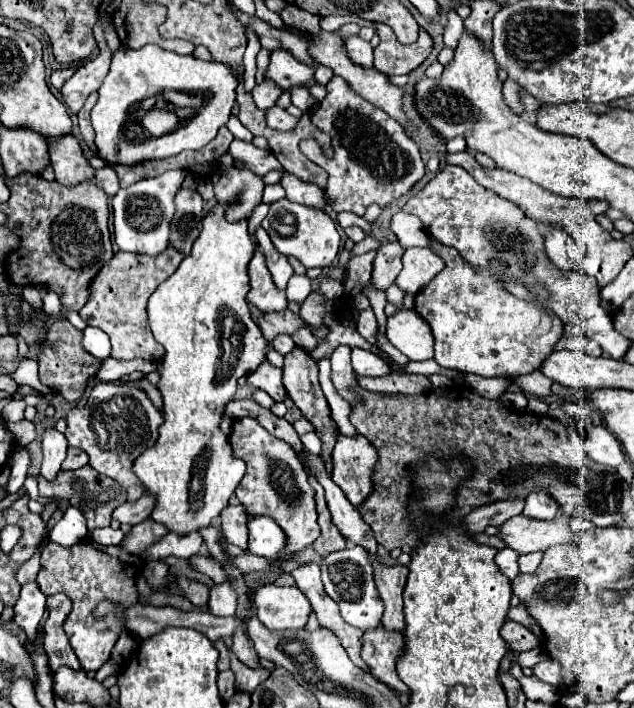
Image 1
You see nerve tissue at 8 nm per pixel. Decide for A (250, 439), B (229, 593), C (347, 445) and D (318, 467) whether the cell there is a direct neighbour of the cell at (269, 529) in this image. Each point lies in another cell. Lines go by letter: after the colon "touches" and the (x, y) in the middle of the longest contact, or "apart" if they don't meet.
A: touches (276, 524)
B: apart
C: apart
D: apart

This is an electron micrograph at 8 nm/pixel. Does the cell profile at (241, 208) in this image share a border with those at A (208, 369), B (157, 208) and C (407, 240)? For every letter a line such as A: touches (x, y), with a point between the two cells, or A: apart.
A: touches (225, 218)
B: apart
C: apart

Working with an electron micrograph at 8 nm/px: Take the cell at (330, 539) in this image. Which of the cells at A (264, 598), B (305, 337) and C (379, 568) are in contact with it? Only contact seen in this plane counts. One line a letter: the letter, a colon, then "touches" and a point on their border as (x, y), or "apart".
A: apart
B: apart
C: apart

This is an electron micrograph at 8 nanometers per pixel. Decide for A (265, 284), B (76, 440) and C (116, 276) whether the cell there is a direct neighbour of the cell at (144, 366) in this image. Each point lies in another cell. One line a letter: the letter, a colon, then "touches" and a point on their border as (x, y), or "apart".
A: apart
B: touches (107, 382)
C: touches (132, 359)

